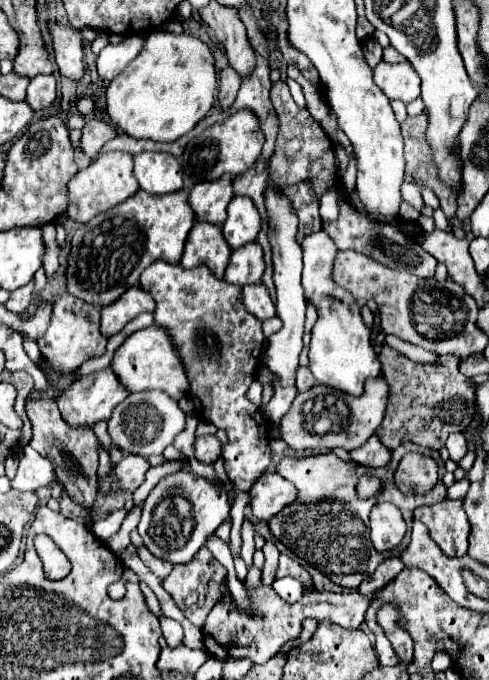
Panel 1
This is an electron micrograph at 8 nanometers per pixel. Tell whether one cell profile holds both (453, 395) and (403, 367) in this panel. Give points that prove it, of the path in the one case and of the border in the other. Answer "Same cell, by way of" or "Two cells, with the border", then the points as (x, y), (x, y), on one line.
Same cell, by way of (449, 382), (431, 381)

